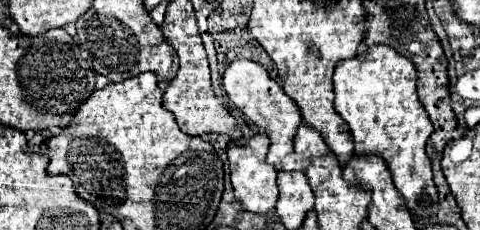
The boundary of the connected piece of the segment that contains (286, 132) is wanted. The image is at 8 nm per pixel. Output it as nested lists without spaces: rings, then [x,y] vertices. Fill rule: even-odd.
[[[243,58],[233,60],[225,68],[223,88],[225,88],[227,96],[231,98],[231,102],[253,124],[257,124],[261,132],[265,132],[271,138],[267,162],[271,166],[275,166],[277,170],[287,170],[287,172],[303,170],[303,162],[293,152],[293,138],[295,138],[297,128],[301,126],[301,112],[299,112],[297,104],[283,92],[283,88],[269,76],[269,72],[261,64],[257,64],[253,60],[243,60]]]

